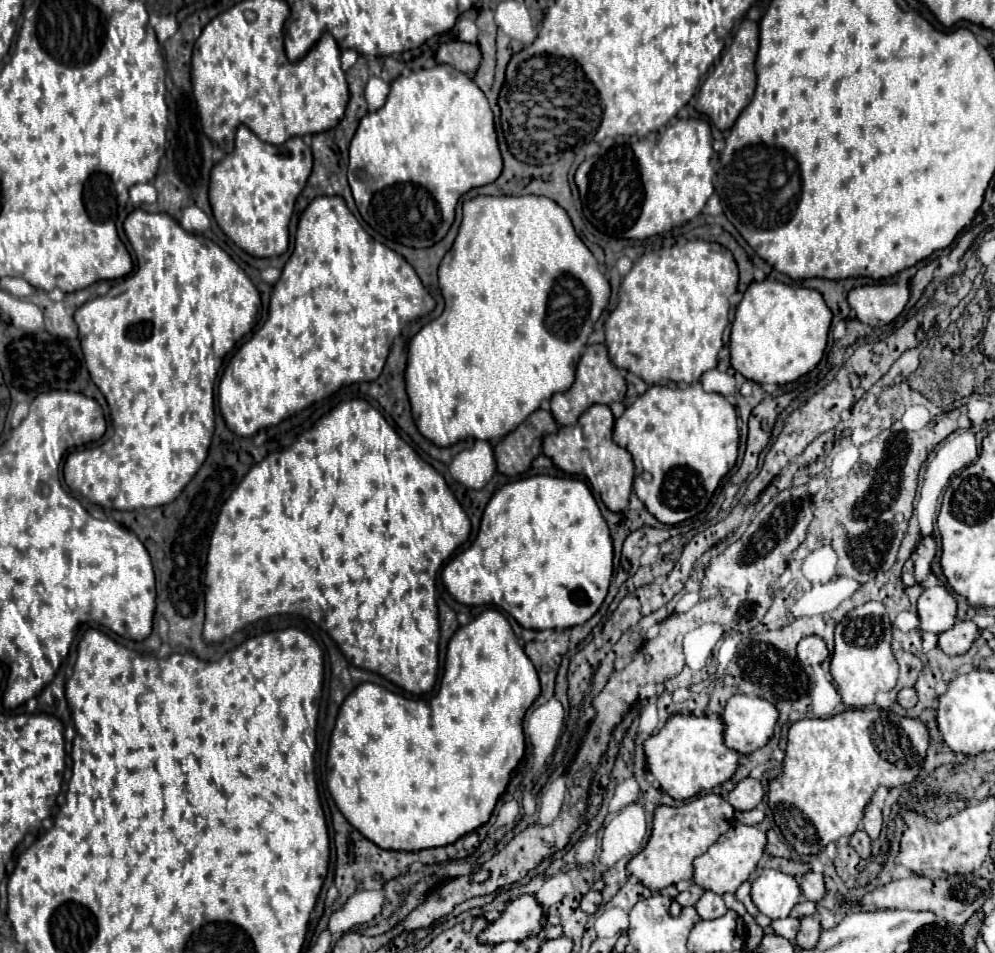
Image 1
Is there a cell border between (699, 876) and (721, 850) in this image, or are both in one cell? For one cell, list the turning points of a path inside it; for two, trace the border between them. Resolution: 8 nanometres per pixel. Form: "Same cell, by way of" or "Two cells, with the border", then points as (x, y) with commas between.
Same cell, by way of (712, 866)

